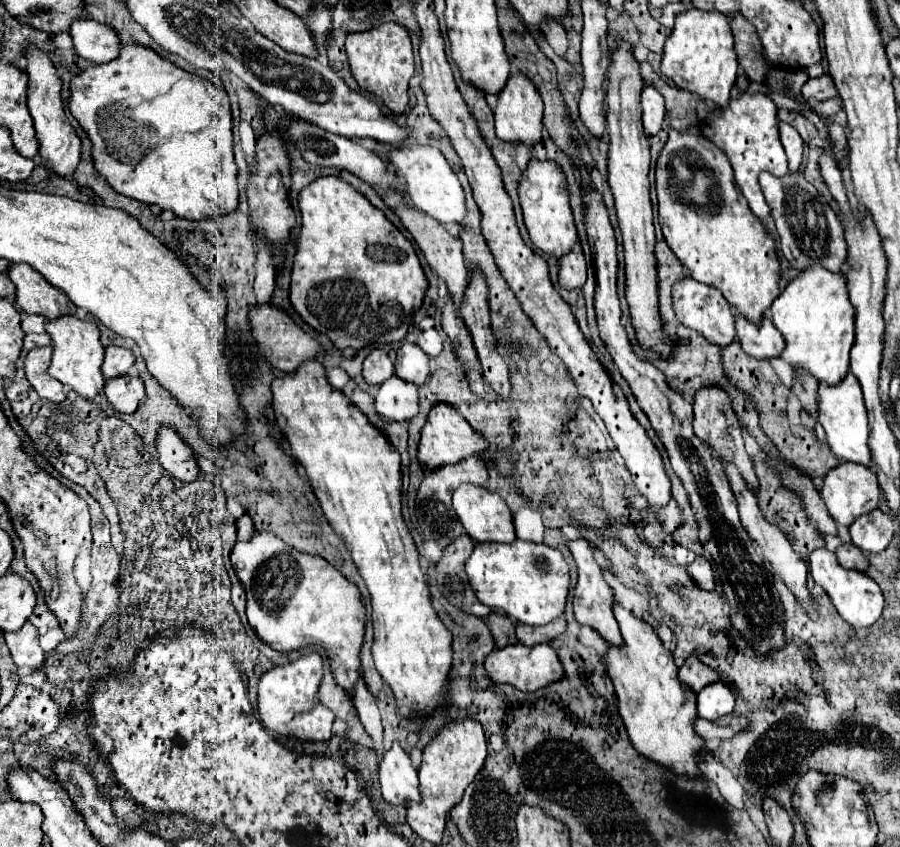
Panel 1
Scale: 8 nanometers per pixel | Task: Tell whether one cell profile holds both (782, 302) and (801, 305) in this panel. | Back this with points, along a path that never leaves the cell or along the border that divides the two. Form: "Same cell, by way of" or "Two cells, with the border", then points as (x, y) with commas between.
Same cell, by way of (791, 301)

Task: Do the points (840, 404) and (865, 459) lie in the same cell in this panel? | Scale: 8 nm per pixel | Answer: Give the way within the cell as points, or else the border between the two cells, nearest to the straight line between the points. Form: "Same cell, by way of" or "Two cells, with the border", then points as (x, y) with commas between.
Same cell, by way of (847, 432)

